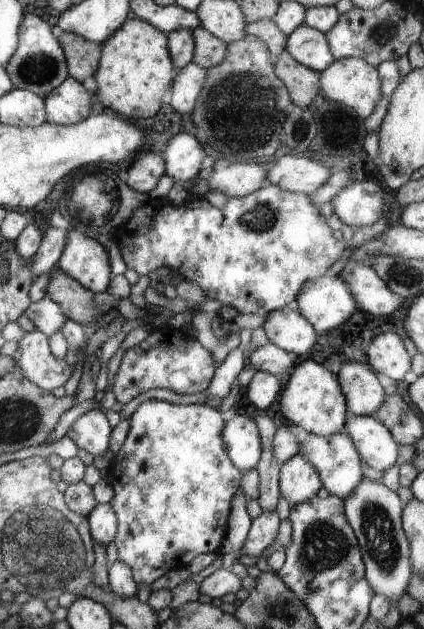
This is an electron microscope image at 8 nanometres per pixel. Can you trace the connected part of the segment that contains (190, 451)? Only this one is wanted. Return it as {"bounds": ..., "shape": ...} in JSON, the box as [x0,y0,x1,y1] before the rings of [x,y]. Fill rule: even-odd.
{"bounds":[106,399,241,584],"shape":[[[150,399],[142,402],[133,412],[129,419],[129,430],[122,447],[114,453],[114,461],[108,470],[106,481],[114,490],[114,496],[110,500],[110,505],[114,507],[118,517],[117,536],[114,538],[117,546],[117,560],[132,568],[134,579],[139,584],[150,584],[157,578],[171,572],[173,568],[187,568],[187,564],[207,552],[217,552],[225,540],[227,534],[227,523],[231,510],[231,499],[235,496],[237,489],[240,488],[241,472],[235,468],[234,461],[229,460],[230,455],[226,453],[226,445],[222,439],[223,426],[226,426],[217,412],[217,408],[202,404],[177,405],[167,401]]]}

